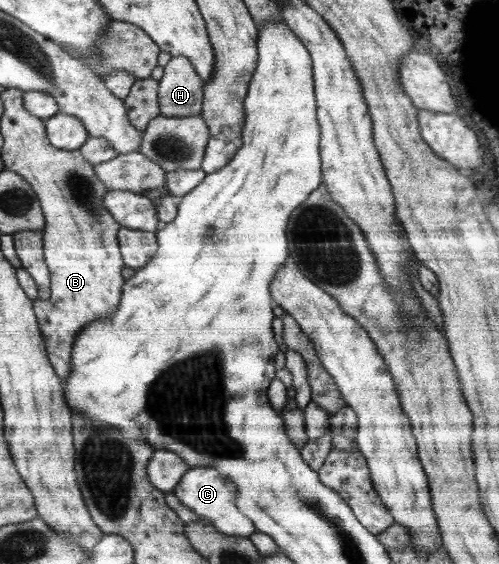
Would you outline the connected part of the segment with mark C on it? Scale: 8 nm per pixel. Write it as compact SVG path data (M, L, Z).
M194 467L183 475L183 479L177 483L177 487L173 487L171 493L199 517L210 519L217 531L231 536L248 537L257 532L257 528L253 525L253 521L237 508L235 491L237 491L235 484L229 478L219 475L219 472L212 467Z

